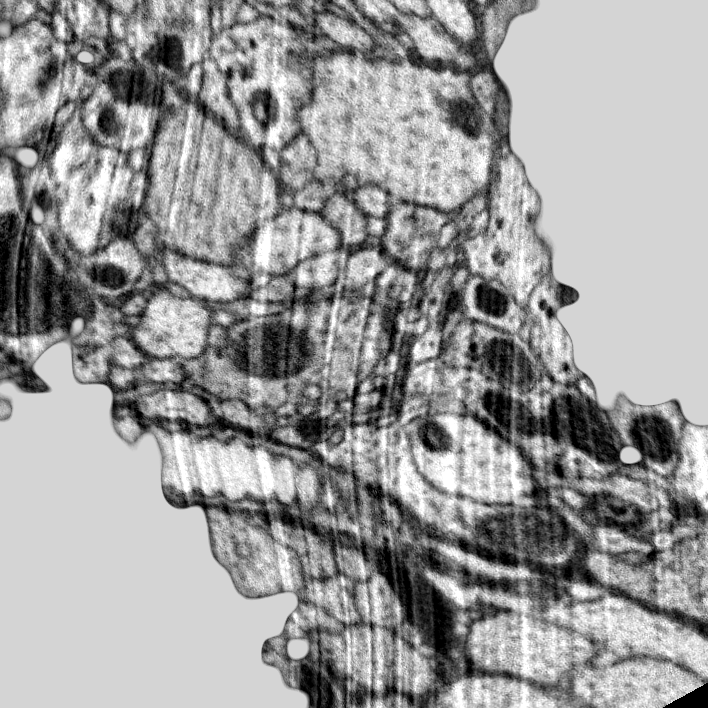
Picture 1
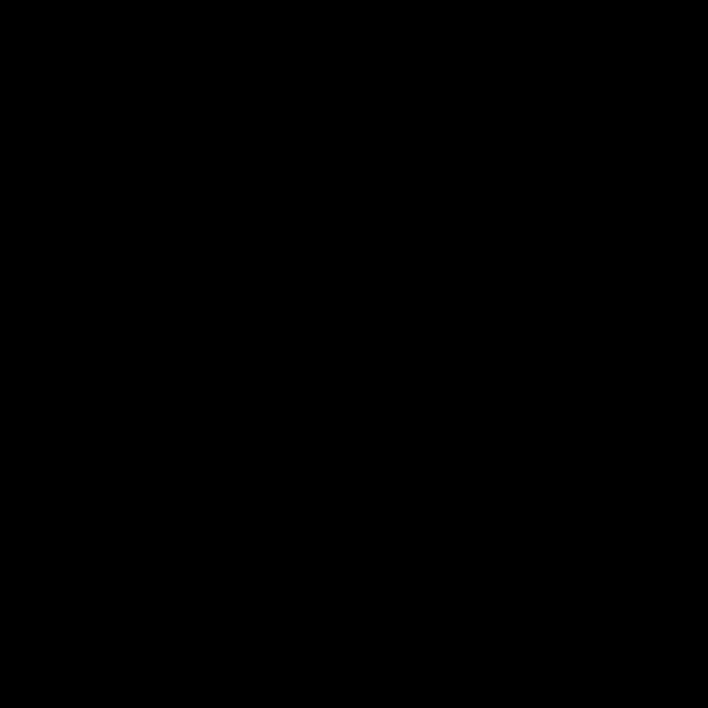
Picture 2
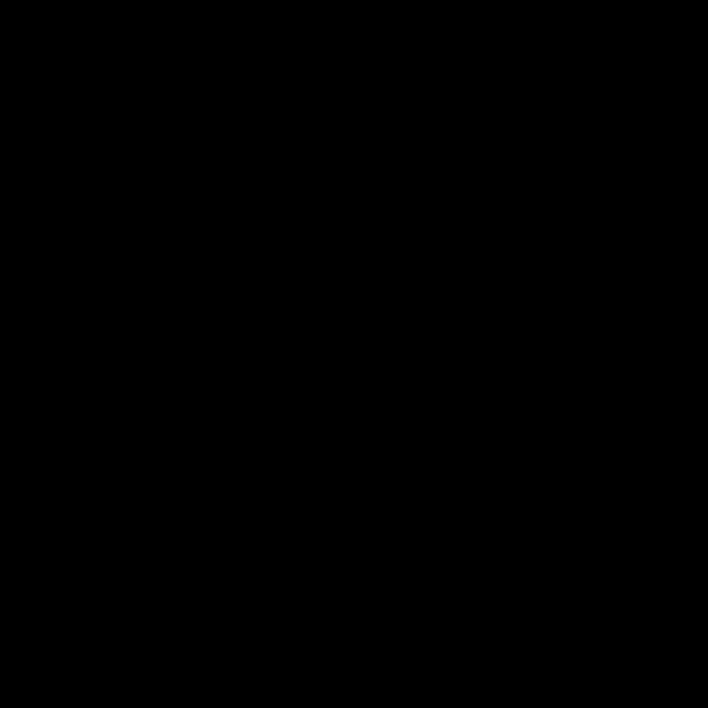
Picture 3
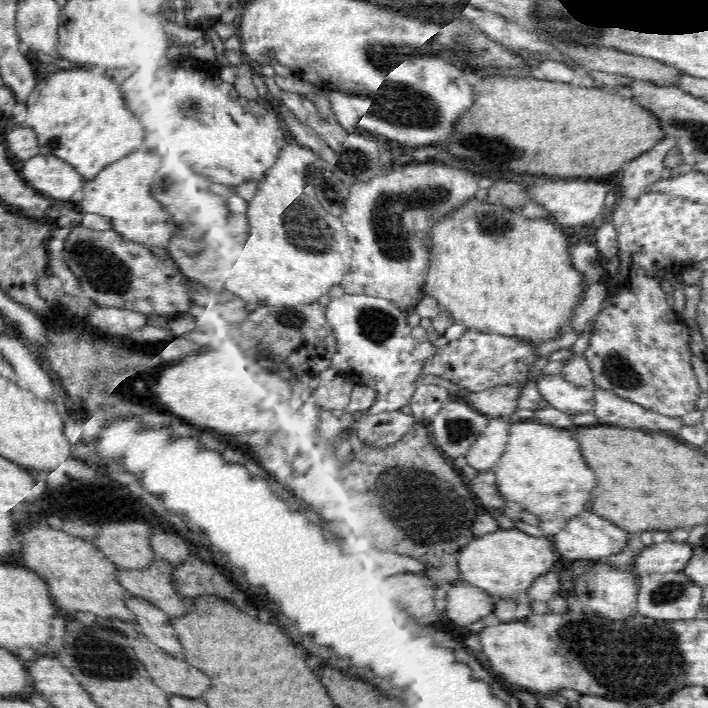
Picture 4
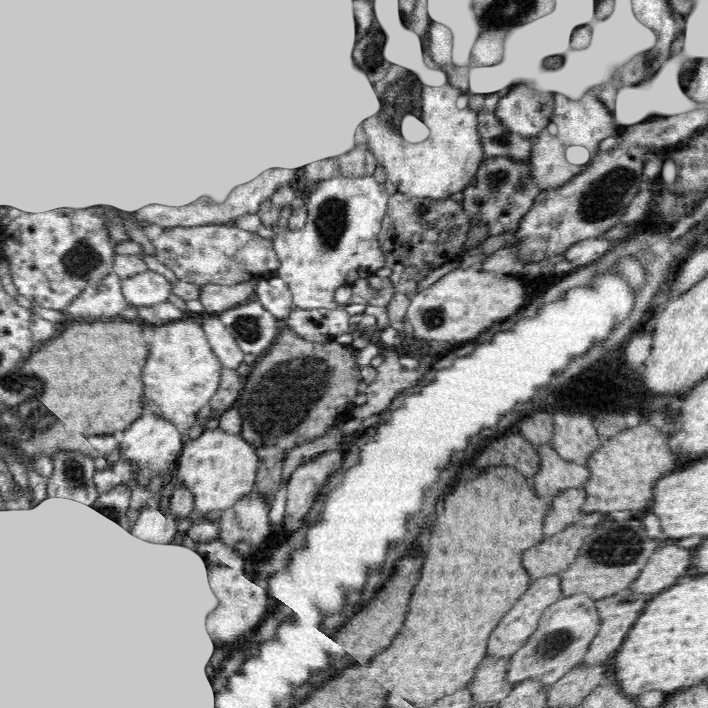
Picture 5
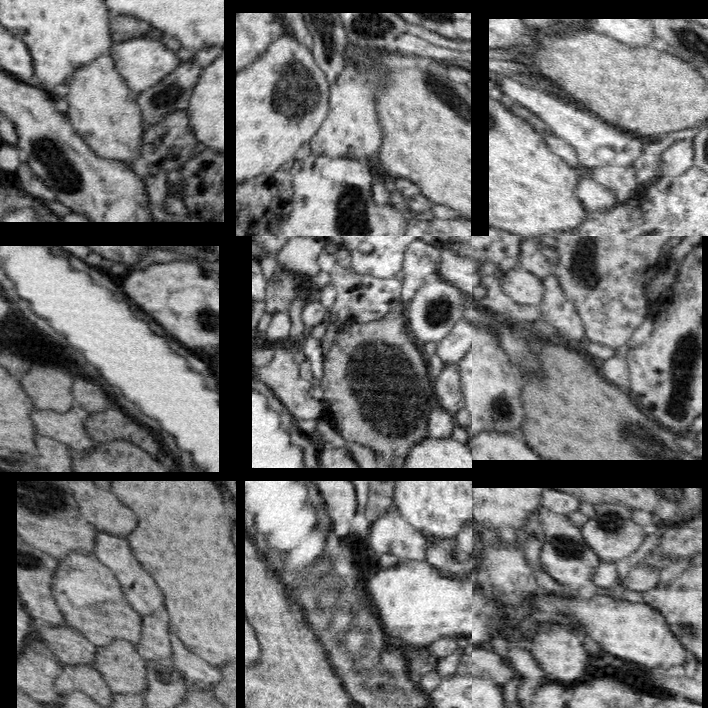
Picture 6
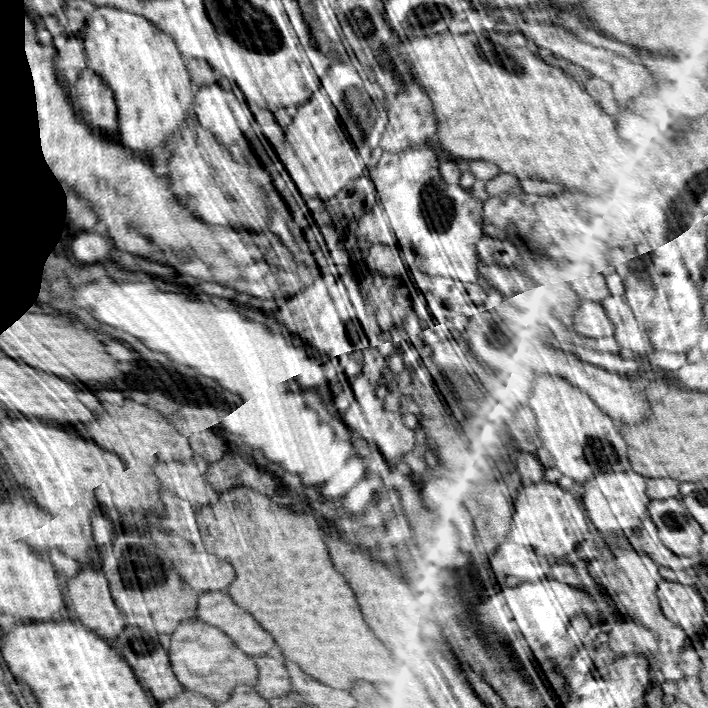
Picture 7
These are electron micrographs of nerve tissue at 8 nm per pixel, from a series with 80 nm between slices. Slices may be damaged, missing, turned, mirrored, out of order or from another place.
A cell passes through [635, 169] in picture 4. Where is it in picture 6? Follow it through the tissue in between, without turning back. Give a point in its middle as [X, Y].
[677, 158]

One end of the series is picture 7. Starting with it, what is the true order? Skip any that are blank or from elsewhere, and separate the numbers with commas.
7, 6, 5, 4, 1

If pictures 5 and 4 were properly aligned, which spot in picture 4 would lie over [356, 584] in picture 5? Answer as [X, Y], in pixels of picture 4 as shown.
[364, 655]

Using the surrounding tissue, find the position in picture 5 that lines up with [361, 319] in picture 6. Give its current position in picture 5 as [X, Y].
[318, 340]

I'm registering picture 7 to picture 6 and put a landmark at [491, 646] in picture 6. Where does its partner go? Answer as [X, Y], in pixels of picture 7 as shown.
[631, 618]

